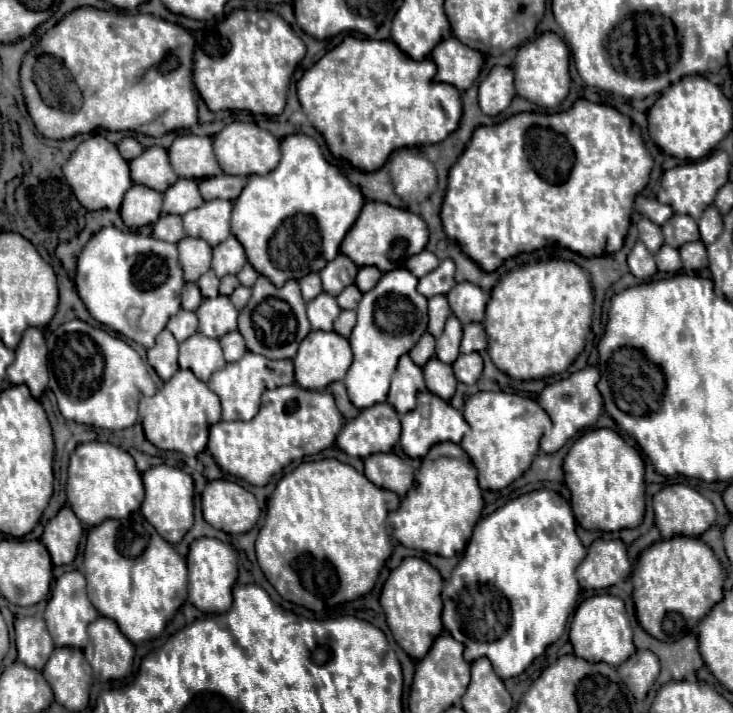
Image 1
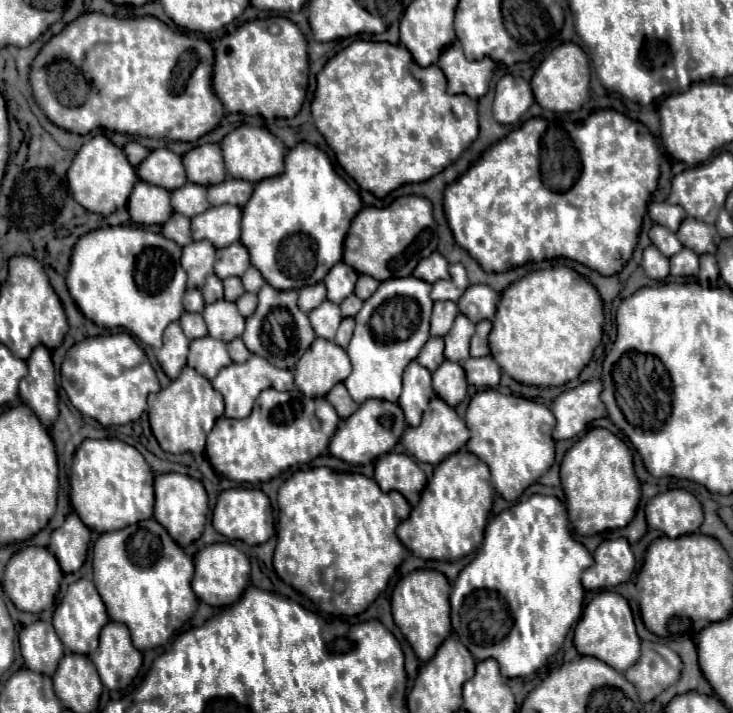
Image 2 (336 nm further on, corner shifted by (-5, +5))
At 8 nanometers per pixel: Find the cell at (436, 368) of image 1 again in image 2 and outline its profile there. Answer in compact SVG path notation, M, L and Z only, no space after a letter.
M448 359L442 361L440 367L432 373L432 387L438 393L438 397L448 401L448 405L452 407L464 401L468 383L466 383L464 369L460 367L460 363L454 363Z

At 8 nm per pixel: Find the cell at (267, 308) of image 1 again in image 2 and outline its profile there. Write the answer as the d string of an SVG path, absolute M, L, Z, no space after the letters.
M268 283L258 291L258 309L252 317L246 319L246 329L242 341L248 345L250 353L256 353L282 369L294 369L296 361L316 339L314 329L310 327L308 315L296 305L298 291L278 291Z

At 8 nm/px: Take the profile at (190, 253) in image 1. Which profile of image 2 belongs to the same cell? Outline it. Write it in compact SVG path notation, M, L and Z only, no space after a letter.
M192 241L182 247L182 267L188 273L188 287L202 289L204 279L212 273L216 247L210 241Z

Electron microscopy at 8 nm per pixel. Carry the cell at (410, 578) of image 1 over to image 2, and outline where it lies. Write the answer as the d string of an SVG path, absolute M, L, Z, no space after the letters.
M418 569L408 573L392 593L392 615L420 661L434 657L438 645L450 635L450 583L440 571Z

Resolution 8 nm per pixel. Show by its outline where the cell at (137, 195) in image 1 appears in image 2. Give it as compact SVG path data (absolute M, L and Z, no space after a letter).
M138 181L128 199L128 213L134 223L162 225L172 215L170 193L146 181Z

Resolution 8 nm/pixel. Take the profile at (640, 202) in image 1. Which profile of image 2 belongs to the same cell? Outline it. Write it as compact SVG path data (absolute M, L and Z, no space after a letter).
M666 201L648 203L648 215L652 217L654 223L664 225L664 227L668 227L672 231L676 231L680 221L686 217L686 213L684 213L684 209L680 205L672 205L672 203L666 203Z

